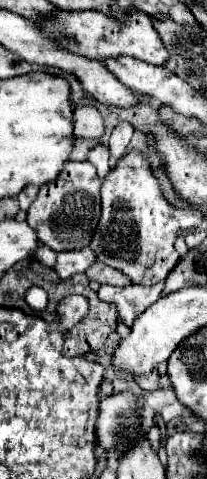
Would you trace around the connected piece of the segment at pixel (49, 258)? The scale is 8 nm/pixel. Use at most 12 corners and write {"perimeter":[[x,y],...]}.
{"perimeter":[[39,246],[35,258],[53,267],[57,254],[47,246]]}

